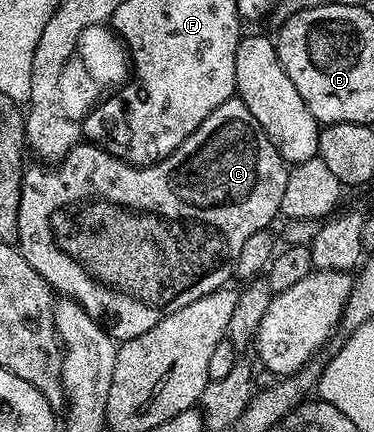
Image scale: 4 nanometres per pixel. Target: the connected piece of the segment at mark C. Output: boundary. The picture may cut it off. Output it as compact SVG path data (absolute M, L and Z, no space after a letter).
M238 97L226 100L170 157L160 159L156 163L151 163L149 167L136 167L132 163L127 163L121 159L114 158L110 152L104 151L95 143L81 141L66 153L64 158L55 164L53 171L47 171L47 166L29 166L24 172L24 184L20 189L20 200L18 201L18 237L16 243L22 257L28 264L37 271L42 278L52 288L53 292L61 296L70 298L82 309L86 309L88 316L106 332L111 339L123 341L133 339L146 329L154 329L162 317L170 317L182 305L190 305L190 301L198 301L198 297L206 297L212 291L217 291L219 287L225 286L233 278L236 270L236 258L238 253L242 253L242 245L246 245L249 237L254 237L254 233L271 228L272 218L280 215L282 205L282 193L286 190L286 177L290 167L285 163L284 158L274 149L270 137L254 121L254 113L246 109L246 105Z

